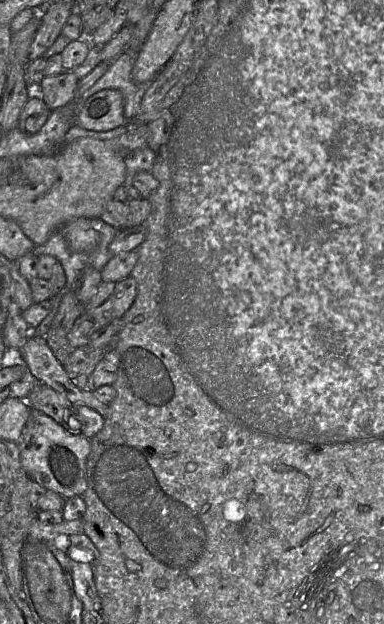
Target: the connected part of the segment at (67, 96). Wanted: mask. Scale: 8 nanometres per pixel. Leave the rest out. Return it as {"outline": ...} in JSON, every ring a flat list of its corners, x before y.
{"outline":[[72,72,55,77,44,77,39,86,39,98,52,111,74,102,79,79]]}

